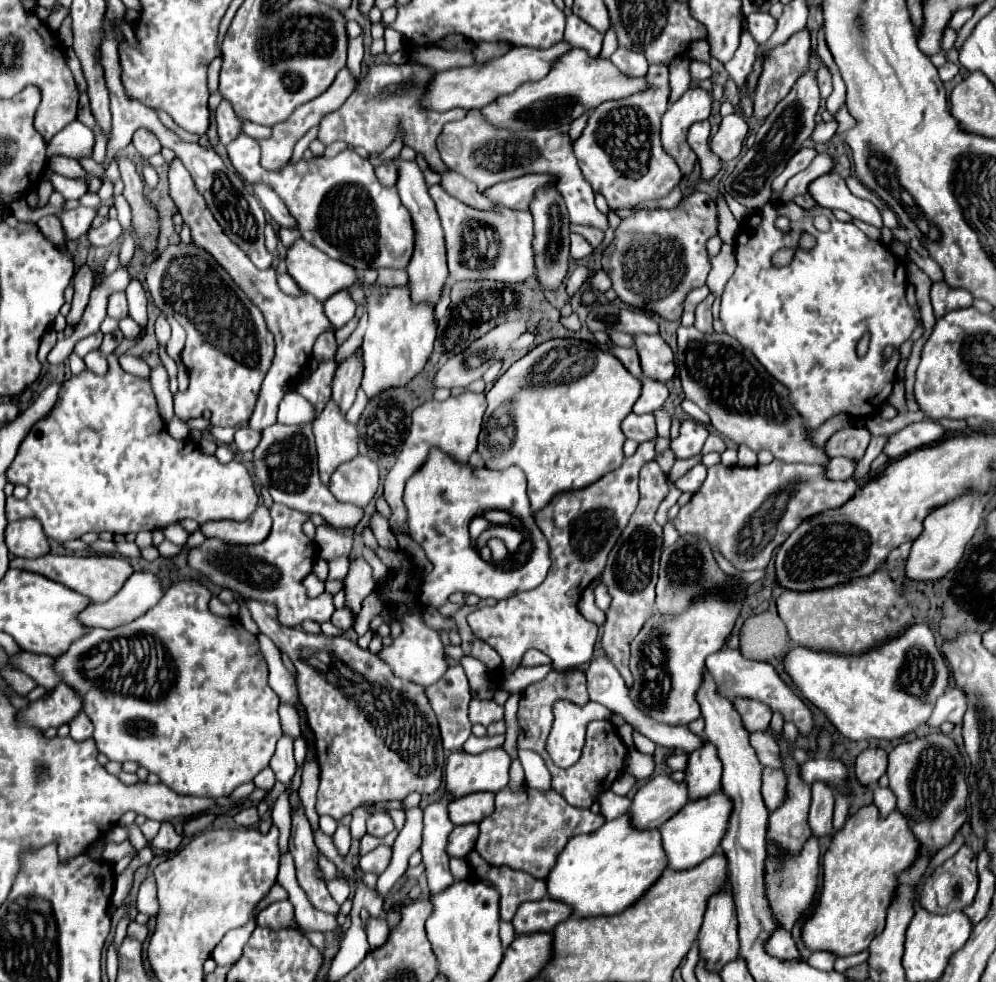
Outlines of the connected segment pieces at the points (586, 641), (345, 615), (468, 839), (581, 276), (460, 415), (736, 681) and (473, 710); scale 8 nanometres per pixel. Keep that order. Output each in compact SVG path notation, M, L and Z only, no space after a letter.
M654 440L642 442L634 456L624 458L620 468L582 490L558 494L542 510L534 512L536 524L550 544L552 558L544 584L500 600L496 606L478 608L468 616L472 632L502 656L502 670L506 676L520 666L522 654L530 648L544 652L552 660L552 668L558 672L582 670L592 660L598 626L578 612L578 600L590 580L600 576L612 546L636 510L638 472L642 464L654 460L654 456Z
M338 608L334 610L330 622L342 630L350 630L354 624L354 612L350 612L350 608Z
M462 824L462 826L456 826L452 830L452 834L450 834L448 854L450 856L456 856L456 858L466 856L474 848L476 838L478 838L478 824Z
M580 266L580 268L576 268L574 270L574 274L568 278L568 282L566 282L566 292L568 292L568 296L572 296L586 280L588 280L588 276L590 276L590 270L588 268L584 268L584 266Z
M466 390L460 396L450 396L444 402L436 402L436 400L424 402L422 406L418 406L412 412L410 434L404 442L404 448L402 448L394 468L388 472L386 482L384 482L384 498L386 498L386 502L390 504L390 508L394 512L392 522L398 524L404 532L406 532L406 508L404 508L404 502L402 502L402 492L404 492L406 480L422 466L422 462L426 460L428 450L432 446L438 446L446 454L454 456L458 462L468 462L470 454L478 446L478 434L480 434L484 410L486 410L484 394L474 394L474 392Z
M722 648L720 652L706 658L706 670L710 672L712 680L716 682L718 694L734 700L734 698L752 698L762 704L766 704L772 712L780 712L784 722L792 722L798 726L798 732L802 736L808 736L814 730L814 718L810 708L792 692L792 688L780 678L776 668L770 662L756 662L748 660L740 654L740 650Z
M474 698L470 702L470 722L472 724L492 724L496 720L502 720L504 716L504 708L498 706L494 700L480 700L480 698Z

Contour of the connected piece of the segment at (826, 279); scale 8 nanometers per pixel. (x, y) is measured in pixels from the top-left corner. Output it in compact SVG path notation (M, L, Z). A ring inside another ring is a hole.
M766 204L762 210L754 212L740 224L736 236L736 270L722 292L720 320L726 334L736 338L744 348L750 348L760 364L790 390L790 402L804 418L806 428L816 430L830 416L846 412L854 418L868 418L878 414L892 392L892 382L896 378L896 366L900 360L898 348L910 338L916 328L916 318L912 308L904 298L906 290L906 266L898 260L890 248L878 240L866 238L856 226L848 222L838 222L830 210L814 206L802 210L798 204ZM824 214L830 218L830 230L820 232L814 228L814 216ZM776 216L790 218L790 232L782 234L774 228ZM808 232L816 238L816 248L802 252L798 248L800 234ZM780 248L794 248L796 254L792 262L784 268L772 264L772 254ZM864 334L870 334L870 348L864 356L856 354L856 346ZM886 346L894 348L894 354L884 362L882 350Z

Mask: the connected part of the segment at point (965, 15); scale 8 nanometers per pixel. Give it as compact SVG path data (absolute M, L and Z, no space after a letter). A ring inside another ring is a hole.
M964 8L964 10L958 10L954 16L952 16L952 20L950 20L950 28L954 30L954 32L960 32L960 28L972 18L974 14L974 10L972 8Z

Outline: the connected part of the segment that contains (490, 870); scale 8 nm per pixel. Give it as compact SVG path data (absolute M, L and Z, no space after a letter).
M476 850L468 854L468 862L476 876L488 878L500 892L500 918L506 922L512 920L516 908L522 902L536 902L546 896L544 880L538 880L522 870L486 864L486 860L482 860L482 856L478 856Z

